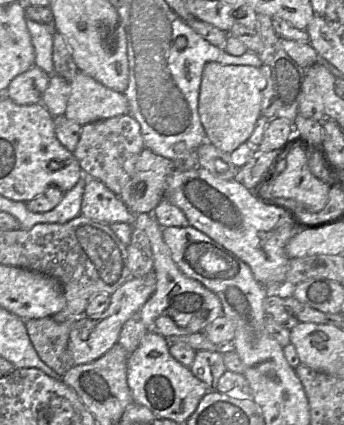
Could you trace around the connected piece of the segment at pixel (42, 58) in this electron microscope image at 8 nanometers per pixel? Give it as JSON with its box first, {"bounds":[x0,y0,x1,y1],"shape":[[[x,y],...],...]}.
{"bounds":[26,18,56,75],"shape":[[[27,18],[26,26],[35,49],[34,65],[49,75],[54,74],[52,53],[56,29],[53,21],[52,23],[38,23]]]}

